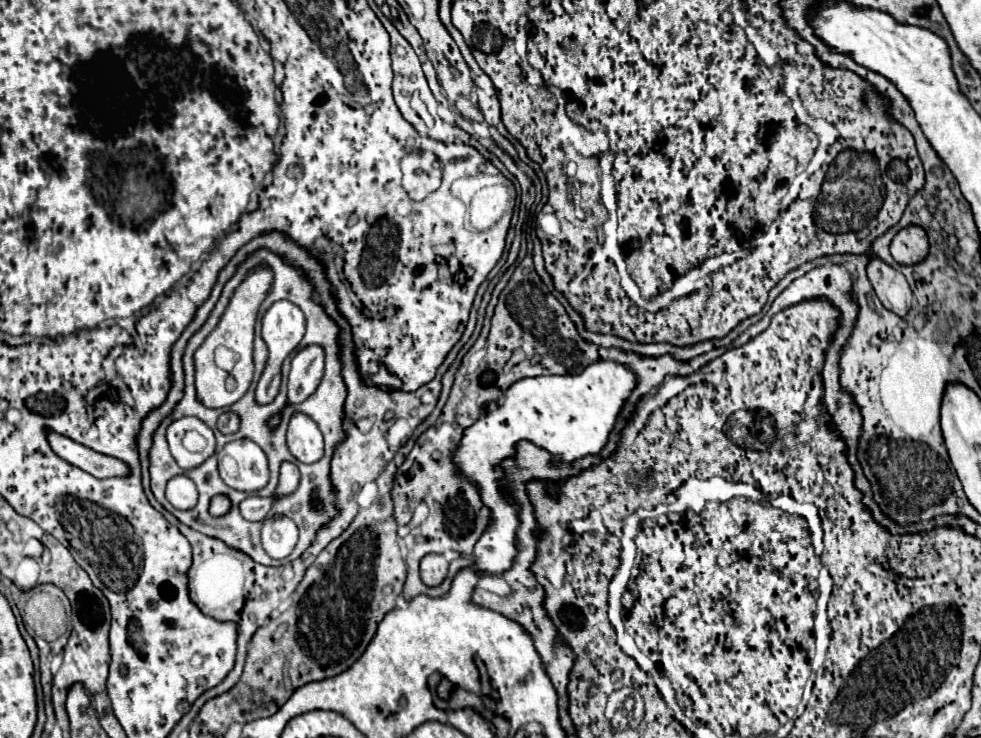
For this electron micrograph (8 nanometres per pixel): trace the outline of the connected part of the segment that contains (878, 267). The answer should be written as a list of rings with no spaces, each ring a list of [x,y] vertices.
[[[872,260],[868,264],[868,278],[882,304],[888,310],[896,312],[900,318],[904,318],[912,304],[912,290],[902,272],[896,272],[880,260]]]

